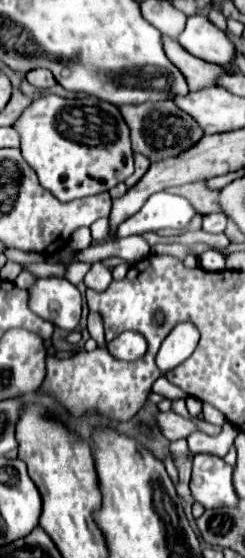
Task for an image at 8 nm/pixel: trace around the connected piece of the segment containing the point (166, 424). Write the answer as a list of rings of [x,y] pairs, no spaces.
[[[174,411],[170,413],[160,413],[158,415],[158,429],[162,431],[162,435],[166,435],[170,441],[178,441],[178,439],[186,439],[190,433],[198,431],[196,423],[192,419],[184,419],[180,415],[176,415]]]

